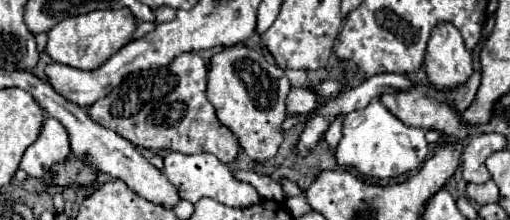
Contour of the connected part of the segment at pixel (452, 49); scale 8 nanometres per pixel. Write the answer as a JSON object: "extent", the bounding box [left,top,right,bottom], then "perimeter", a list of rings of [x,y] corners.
{"extent":[425,23,471,91],"perimeter":[[[441,23],[433,29],[427,43],[425,71],[437,91],[451,91],[471,77],[471,53],[463,45],[459,29],[451,23]]]}

